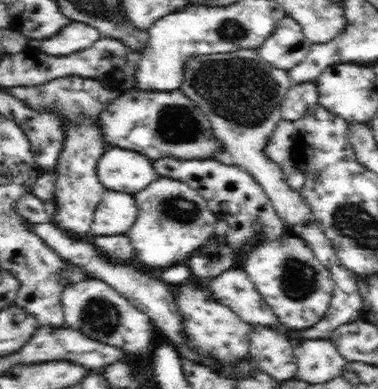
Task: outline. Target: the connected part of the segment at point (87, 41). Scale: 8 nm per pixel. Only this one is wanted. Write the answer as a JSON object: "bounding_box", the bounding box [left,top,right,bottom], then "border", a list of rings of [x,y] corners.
{"bounding_box":[29,21,101,56],"border":[[[74,21],[67,28],[63,28],[63,31],[59,34],[51,36],[51,39],[43,40],[43,42],[31,40],[29,44],[32,49],[33,44],[35,44],[35,46],[43,48],[45,53],[59,56],[89,48],[100,38],[101,36],[96,28]]]}

